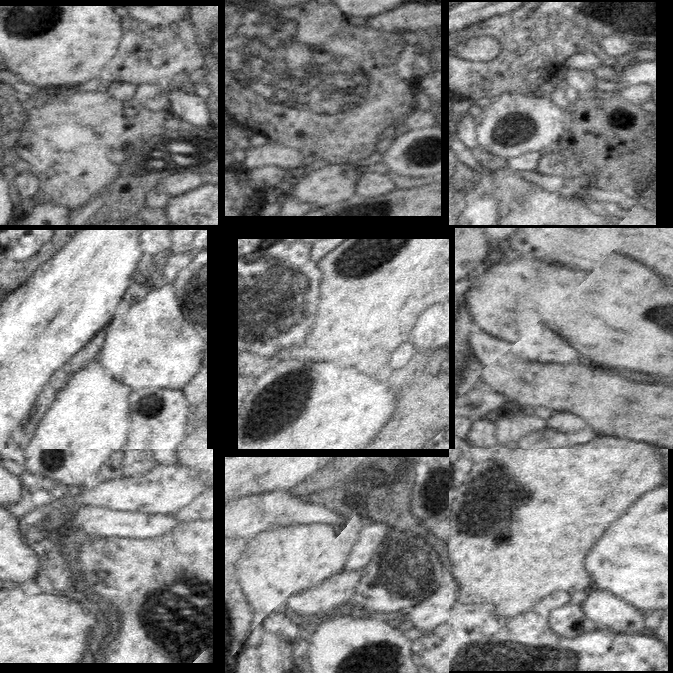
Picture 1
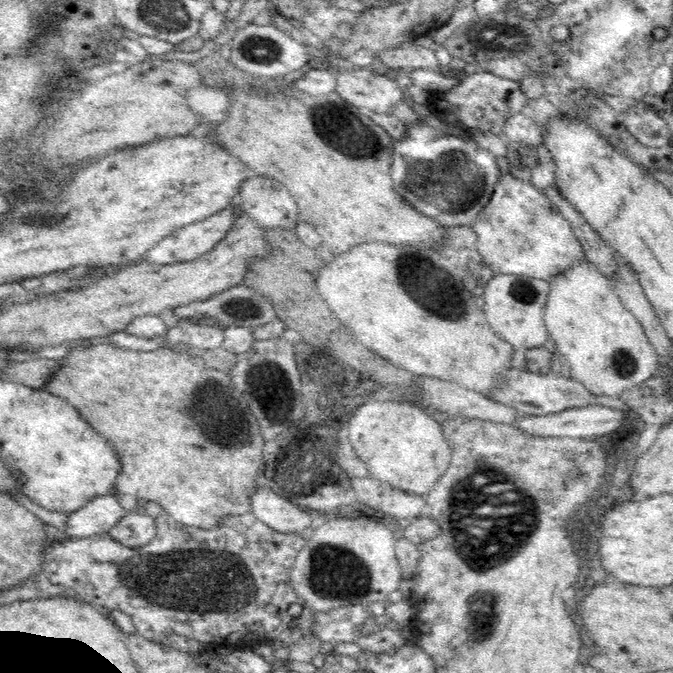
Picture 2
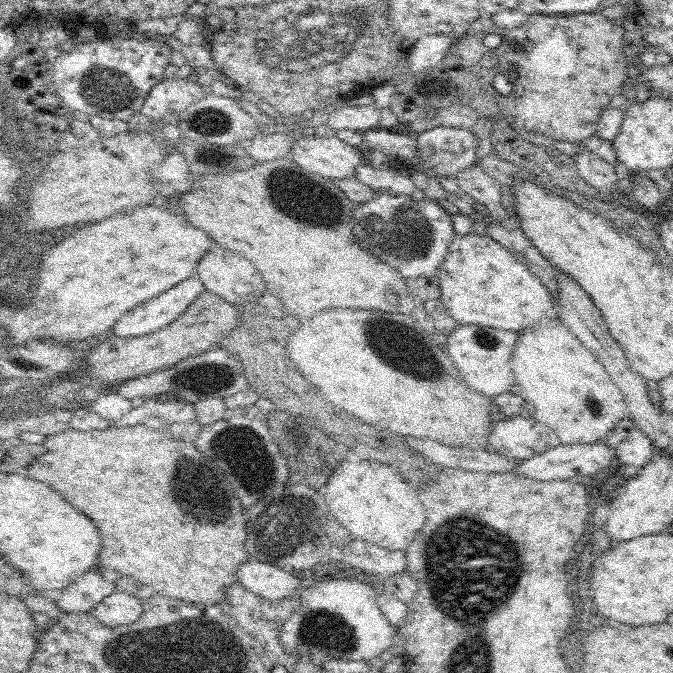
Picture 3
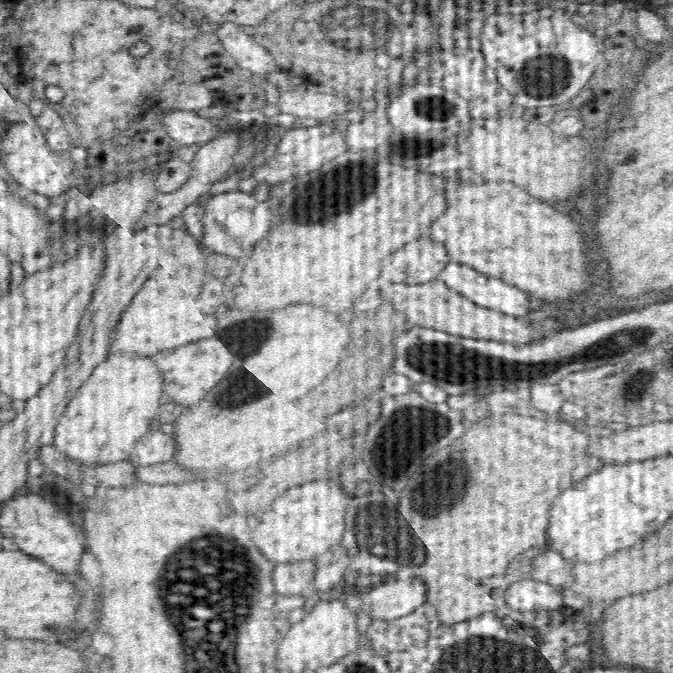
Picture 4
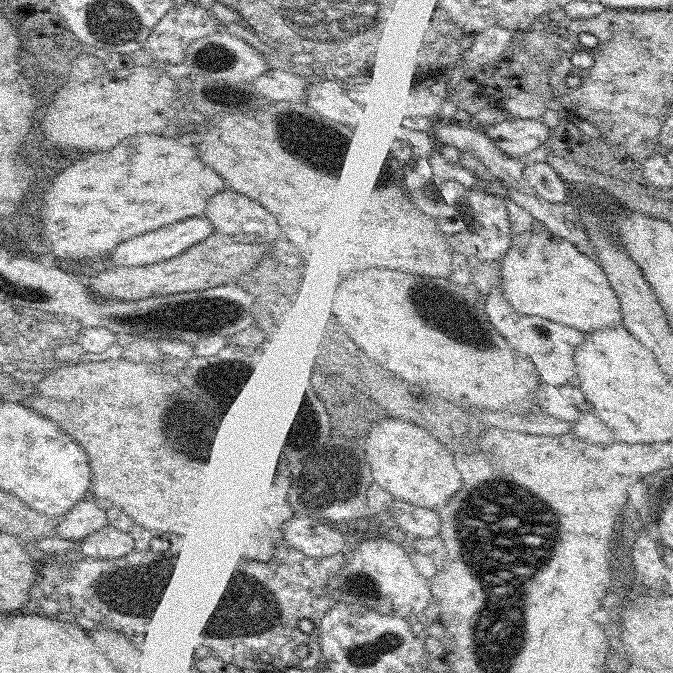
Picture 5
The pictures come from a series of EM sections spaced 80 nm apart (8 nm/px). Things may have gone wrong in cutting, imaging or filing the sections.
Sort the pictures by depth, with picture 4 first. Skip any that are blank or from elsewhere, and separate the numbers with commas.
4, 5, 3, 2, 1

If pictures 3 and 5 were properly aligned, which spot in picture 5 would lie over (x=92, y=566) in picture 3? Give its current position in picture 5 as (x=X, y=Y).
(x=78, y=498)

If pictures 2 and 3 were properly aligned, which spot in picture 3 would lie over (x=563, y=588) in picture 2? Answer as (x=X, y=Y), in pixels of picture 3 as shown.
(x=546, y=633)

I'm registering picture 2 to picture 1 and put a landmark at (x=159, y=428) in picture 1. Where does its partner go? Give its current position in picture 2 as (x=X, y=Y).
(x=510, y=314)

